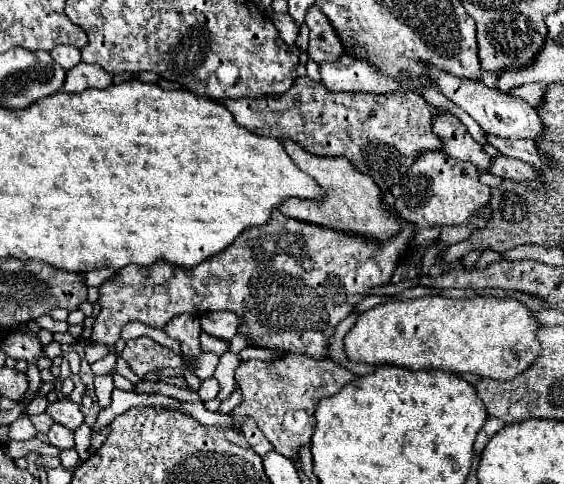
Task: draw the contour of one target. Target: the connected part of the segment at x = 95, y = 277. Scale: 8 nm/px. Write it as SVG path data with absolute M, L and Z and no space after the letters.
M102 267L102 269L94 269L94 271L86 271L84 273L86 275L86 285L94 285L94 287L98 287L98 285L102 285L106 279L110 279L110 275L114 275L114 271L110 271L108 267Z

